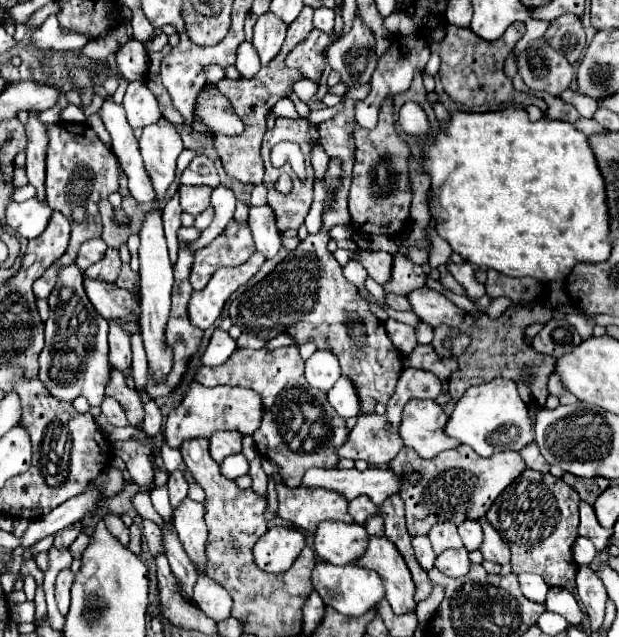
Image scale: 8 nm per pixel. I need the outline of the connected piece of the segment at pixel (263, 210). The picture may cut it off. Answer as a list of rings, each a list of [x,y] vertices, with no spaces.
[[[267,205],[251,207],[249,209],[249,229],[253,233],[257,251],[265,253],[267,259],[275,257],[281,247],[281,239],[275,229],[275,215],[273,215],[271,207],[267,207]]]

